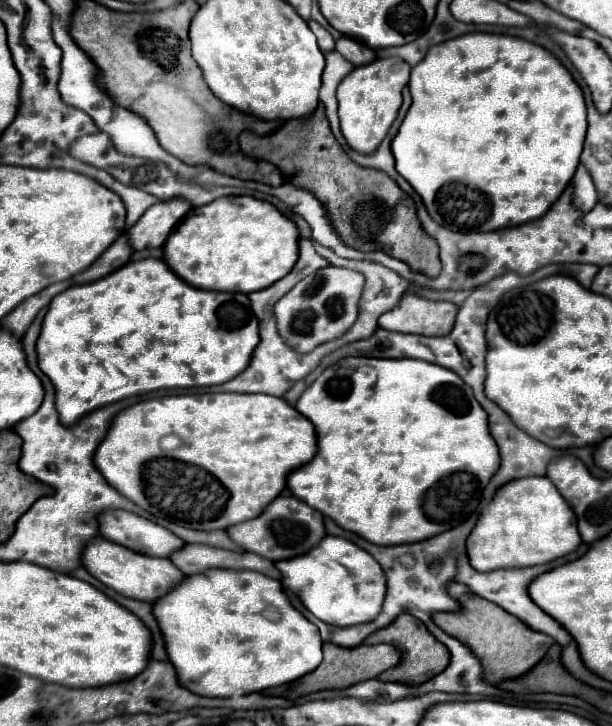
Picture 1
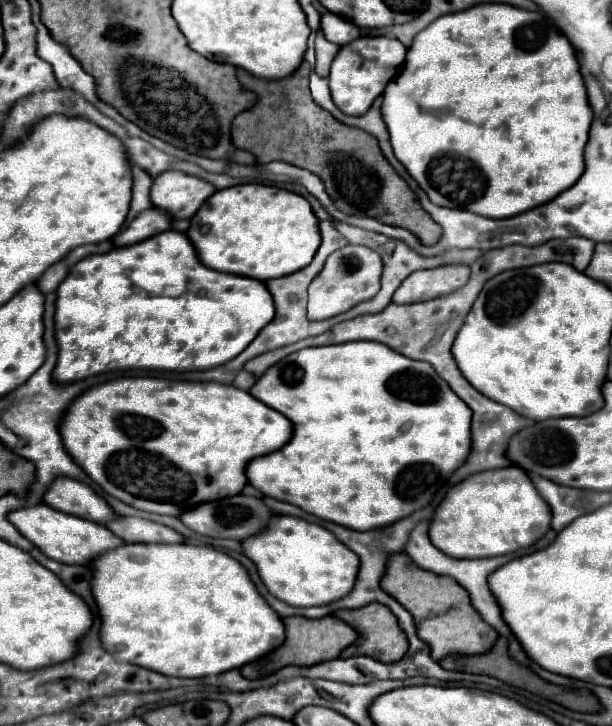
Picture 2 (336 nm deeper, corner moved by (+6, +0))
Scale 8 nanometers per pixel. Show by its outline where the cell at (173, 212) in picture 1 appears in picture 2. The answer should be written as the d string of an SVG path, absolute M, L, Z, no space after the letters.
M167 170L153 180L151 188L151 202L167 210L175 220L193 218L201 204L215 194L215 186L203 178Z

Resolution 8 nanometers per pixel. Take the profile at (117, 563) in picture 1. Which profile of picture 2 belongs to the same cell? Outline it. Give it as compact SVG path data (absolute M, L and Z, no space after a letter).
M39 502L35 506L29 508L19 508L9 512L9 522L25 536L29 538L45 556L63 562L63 564L79 564L79 566L87 566L91 564L91 560L111 548L117 548L121 544L125 544L121 538L115 538L115 534L111 534L111 530L107 530L103 524L97 522L89 522L59 510L53 510L51 506Z

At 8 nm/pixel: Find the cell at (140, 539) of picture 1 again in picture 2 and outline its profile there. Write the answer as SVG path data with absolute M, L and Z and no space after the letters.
M55 478L49 488L43 494L43 502L55 510L61 510L65 514L73 514L79 518L87 518L91 522L107 522L107 518L113 518L113 510L109 504L93 492L91 486L73 480L73 478Z

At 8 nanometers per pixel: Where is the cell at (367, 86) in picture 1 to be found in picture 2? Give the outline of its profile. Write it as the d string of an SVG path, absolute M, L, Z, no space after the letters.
M363 36L357 38L355 42L349 42L347 46L341 46L331 64L331 76L329 76L331 96L337 108L353 116L367 112L373 100L385 90L387 82L399 72L405 54L407 48L397 38L387 38L387 36L375 36L375 38Z

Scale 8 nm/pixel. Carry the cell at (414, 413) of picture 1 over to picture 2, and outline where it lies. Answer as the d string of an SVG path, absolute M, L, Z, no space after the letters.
M357 340L357 342L345 342L345 344L331 344L331 346L315 346L315 348L303 348L299 352L293 352L289 356L285 356L283 360L279 360L277 364L273 364L251 388L251 394L261 400L263 404L271 406L273 410L285 414L291 424L293 424L293 436L291 440L275 450L273 454L267 456L259 456L255 460L251 460L245 468L245 476L249 480L251 486L255 486L263 496L271 496L277 498L281 502L289 502L293 506L299 506L301 510L321 518L321 520L329 520L335 524L341 524L345 528L351 530L375 530L375 528L383 528L389 526L405 516L409 516L415 510L421 510L423 506L427 506L435 494L439 492L439 488L447 486L447 478L453 470L457 470L465 458L467 458L467 426L471 426L471 410L467 410L467 406L463 406L461 398L455 398L455 392L447 386L447 382L443 382L443 378L427 364L427 362L419 362L419 360L411 360L395 350L391 350L385 344L379 342L369 342L369 340Z

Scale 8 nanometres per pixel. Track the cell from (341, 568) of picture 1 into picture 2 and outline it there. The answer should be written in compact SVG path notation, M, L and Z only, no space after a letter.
M271 516L265 530L255 534L255 538L245 538L241 546L243 554L257 566L269 594L291 606L323 606L335 602L335 598L351 592L355 574L359 572L359 558L347 546L329 530L323 530L323 526L297 516Z

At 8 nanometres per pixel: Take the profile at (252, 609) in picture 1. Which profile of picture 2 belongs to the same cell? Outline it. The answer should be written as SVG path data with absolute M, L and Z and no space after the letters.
M123 544L115 550L107 550L107 554L99 554L99 558L95 558L89 564L91 570L91 594L95 598L95 604L99 608L99 618L101 618L101 630L99 630L99 640L101 646L115 654L115 658L119 658L121 662L129 662L129 664L137 664L143 666L147 670L155 670L159 674L165 676L181 676L181 678L203 678L203 676L215 676L233 668L241 668L243 664L249 664L265 654L269 654L271 650L275 650L275 646L279 646L279 642L283 642L283 622L277 616L277 612L259 596L259 592L255 590L247 570L233 560L231 556L213 550L209 546L191 546L191 544Z

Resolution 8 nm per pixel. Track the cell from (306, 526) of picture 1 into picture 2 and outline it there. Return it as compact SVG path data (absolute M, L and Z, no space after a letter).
M231 496L231 498L221 498L221 500L213 500L213 502L205 502L203 506L197 506L193 510L189 510L187 514L181 514L179 520L189 526L191 530L205 534L205 536L213 536L213 538L233 538L233 540L245 540L247 536L255 534L257 530L261 530L261 526L267 522L269 518L269 508L259 500L259 498L249 498L249 496Z

